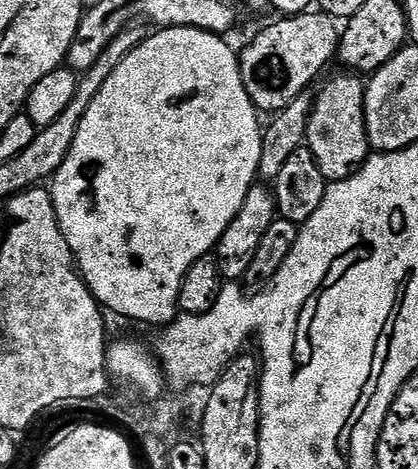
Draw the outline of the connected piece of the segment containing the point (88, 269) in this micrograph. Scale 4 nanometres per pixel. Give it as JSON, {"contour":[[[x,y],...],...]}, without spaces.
{"contour":[[[170,26],[168,28],[158,29],[153,33],[157,34],[150,33],[145,41],[140,42],[140,44],[122,60],[119,64],[119,68],[115,68],[115,72],[111,72],[107,84],[103,84],[103,88],[99,88],[95,100],[91,100],[91,104],[87,108],[87,112],[83,116],[83,120],[75,132],[75,144],[71,144],[71,152],[67,152],[67,160],[63,160],[63,164],[60,168],[53,173],[51,179],[51,193],[53,195],[53,203],[55,204],[55,216],[59,220],[59,228],[63,232],[63,236],[71,248],[73,261],[82,280],[89,285],[89,290],[96,296],[98,303],[100,303],[106,311],[114,310],[115,313],[122,314],[125,318],[153,318],[153,322],[157,325],[157,328],[161,328],[178,317],[177,287],[183,284],[185,271],[187,268],[191,268],[191,264],[195,264],[195,260],[206,257],[206,255],[216,247],[218,240],[223,236],[223,232],[227,232],[231,220],[235,220],[239,208],[243,208],[243,200],[247,200],[247,192],[258,181],[259,175],[257,169],[259,168],[259,156],[261,155],[263,122],[257,119],[257,117],[259,117],[259,111],[257,107],[253,105],[251,96],[247,96],[247,88],[243,88],[241,63],[239,61],[238,51],[236,49],[233,51],[232,48],[225,43],[226,39],[222,37],[222,35],[212,34],[206,30],[200,30],[199,28],[187,28],[186,26]]]}

